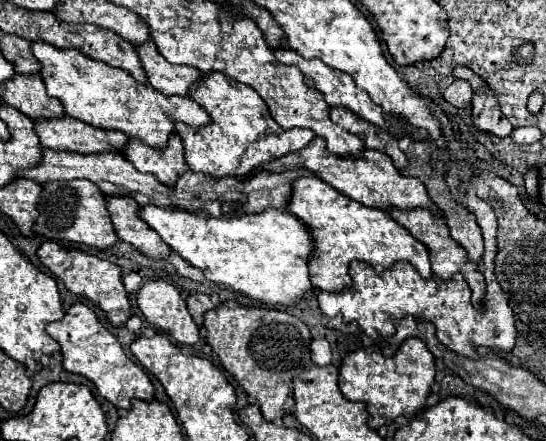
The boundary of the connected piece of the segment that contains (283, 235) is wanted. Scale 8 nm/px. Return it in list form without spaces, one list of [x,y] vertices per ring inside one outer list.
[[[145,204],[139,208],[139,218],[153,228],[173,252],[177,252],[183,260],[191,266],[199,268],[207,280],[231,286],[233,290],[267,304],[295,304],[295,300],[303,298],[309,290],[313,290],[309,280],[309,266],[307,258],[311,254],[311,234],[307,232],[305,224],[297,220],[293,214],[285,210],[265,208],[257,214],[239,214],[229,212],[229,204],[223,204],[221,216],[211,216],[207,212],[189,212],[175,206],[155,206]]]

